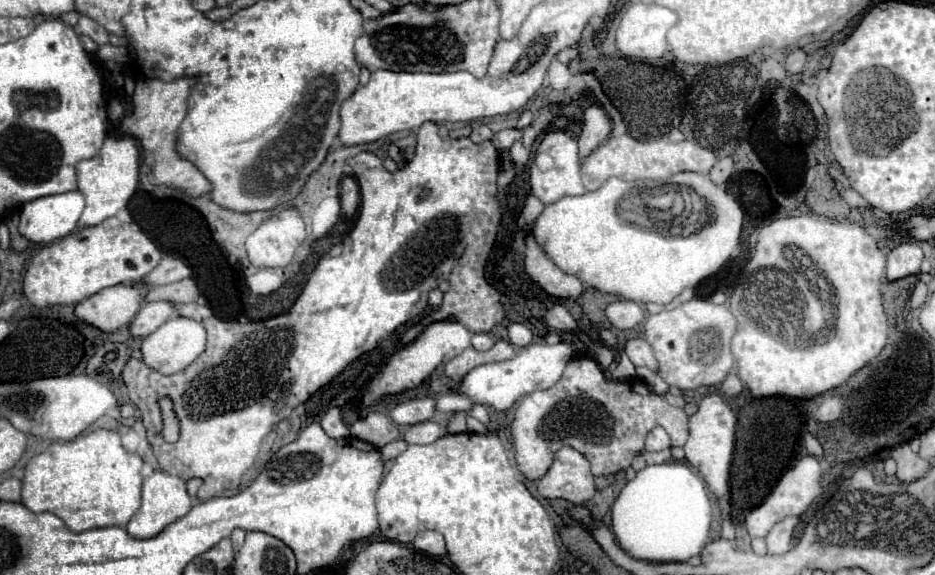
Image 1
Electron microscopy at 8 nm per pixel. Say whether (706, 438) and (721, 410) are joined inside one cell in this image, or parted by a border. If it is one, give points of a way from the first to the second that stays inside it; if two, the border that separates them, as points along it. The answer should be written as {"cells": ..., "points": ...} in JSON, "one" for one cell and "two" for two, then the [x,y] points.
{"cells":"one","points":[[708,420]]}

